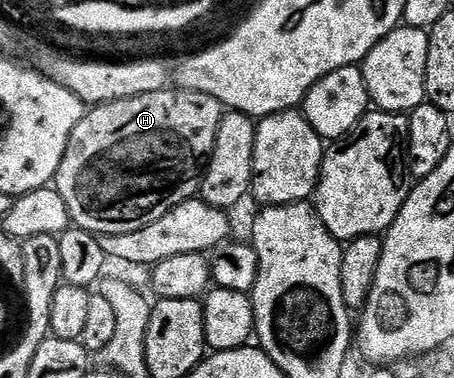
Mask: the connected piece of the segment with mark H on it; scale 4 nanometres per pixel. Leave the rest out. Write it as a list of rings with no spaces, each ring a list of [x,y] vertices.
[[[165,89],[142,93],[114,103],[102,103],[85,110],[82,121],[74,129],[54,180],[71,222],[91,235],[118,235],[146,229],[146,225],[166,217],[170,209],[188,199],[197,198],[206,160],[211,156],[218,127],[226,114],[220,102],[206,93],[183,89]]]

